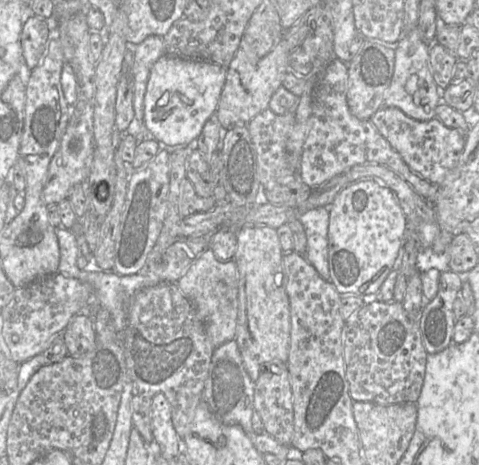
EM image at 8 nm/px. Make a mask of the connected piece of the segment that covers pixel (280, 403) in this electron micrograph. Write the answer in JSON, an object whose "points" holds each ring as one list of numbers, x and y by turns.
{"points":[[273,361,261,371,254,389,254,410,259,414,264,432,279,443,290,446,294,433,293,400,287,363]]}

